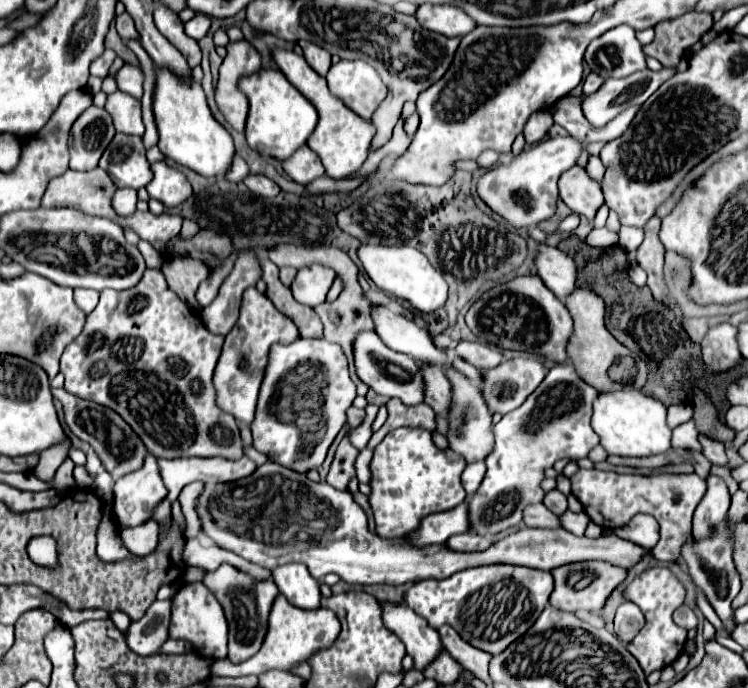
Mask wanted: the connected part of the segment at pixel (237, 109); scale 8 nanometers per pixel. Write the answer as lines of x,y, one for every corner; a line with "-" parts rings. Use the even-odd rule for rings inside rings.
239,40
227,44
227,56
219,70
215,100
227,122
239,132
245,130
245,120
249,114
249,102
247,96
239,90
239,80
259,70
261,54
255,46
251,46
251,42

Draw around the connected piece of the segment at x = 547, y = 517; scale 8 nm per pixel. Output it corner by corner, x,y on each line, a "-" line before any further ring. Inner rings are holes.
533,504
525,508
523,522
529,528
561,528
559,516
555,516
547,506
543,504

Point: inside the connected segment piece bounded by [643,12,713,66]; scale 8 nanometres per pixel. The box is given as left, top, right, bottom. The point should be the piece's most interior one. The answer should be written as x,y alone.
673,38

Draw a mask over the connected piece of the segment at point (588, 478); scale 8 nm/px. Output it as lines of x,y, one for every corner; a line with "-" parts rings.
579,470
571,478
571,486
585,512
601,528
623,528
635,514
651,514
661,526
661,540
649,554
661,562
681,562
681,550
691,538
695,506
707,492
707,482
697,474
661,474
645,478
601,470

